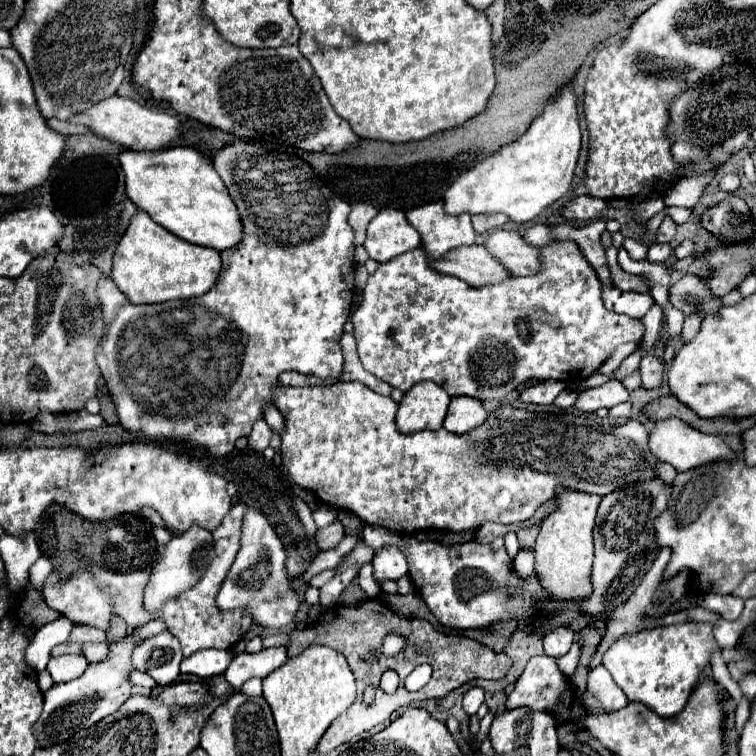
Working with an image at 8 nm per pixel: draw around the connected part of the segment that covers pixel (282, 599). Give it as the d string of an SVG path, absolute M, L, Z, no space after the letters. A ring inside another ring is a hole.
M246 506L242 518L242 534L240 534L240 550L236 560L218 592L220 610L248 608L254 620L268 628L286 628L294 622L294 616L300 608L300 600L296 598L288 576L286 576L286 552L284 544L268 524L268 520L254 508Z

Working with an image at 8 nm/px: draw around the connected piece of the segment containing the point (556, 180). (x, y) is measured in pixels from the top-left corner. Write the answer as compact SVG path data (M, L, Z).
M572 82L562 86L558 94L546 104L544 112L536 116L530 128L500 152L464 172L452 188L444 194L448 214L492 214L502 212L514 222L530 222L552 202L562 198L570 184L580 152L580 122L578 96Z

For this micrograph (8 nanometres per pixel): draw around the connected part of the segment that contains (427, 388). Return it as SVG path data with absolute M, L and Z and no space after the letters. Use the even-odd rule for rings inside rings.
M420 382L404 392L398 412L396 426L400 432L420 432L420 430L440 430L450 396L432 382Z

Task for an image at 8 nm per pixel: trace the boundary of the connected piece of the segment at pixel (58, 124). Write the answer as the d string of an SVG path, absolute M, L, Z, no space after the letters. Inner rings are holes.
M48 118L46 124L48 124L54 132L64 134L64 136L66 136L66 134L84 134L84 132L88 132L88 128L84 128L84 126L70 124L70 122L62 122L62 120L56 120L56 118Z

